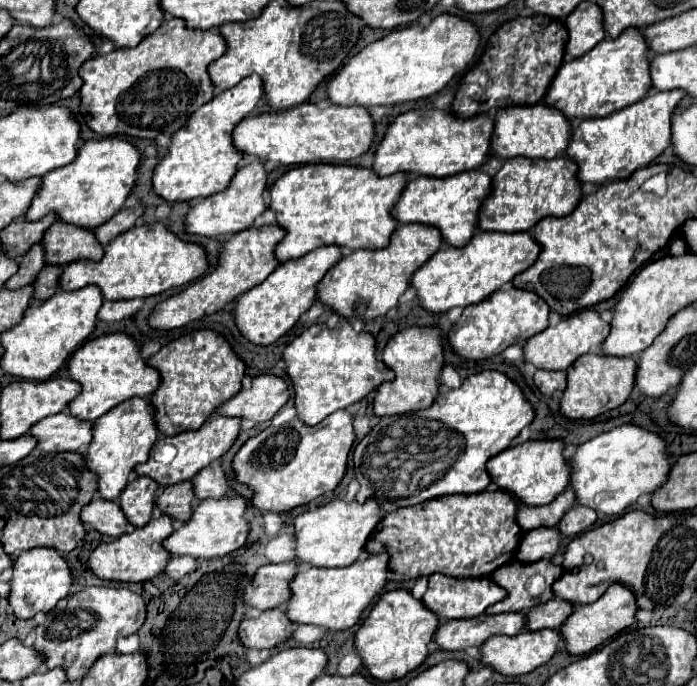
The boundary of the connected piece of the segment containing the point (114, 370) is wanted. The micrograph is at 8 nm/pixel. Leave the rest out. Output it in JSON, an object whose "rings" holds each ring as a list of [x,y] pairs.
{"rings":[[[123,331],[101,335],[81,345],[69,359],[69,373],[71,379],[79,381],[83,387],[83,391],[69,403],[69,411],[83,421],[95,421],[131,397],[153,395],[161,385],[159,371],[147,365],[141,357],[139,343]]]}

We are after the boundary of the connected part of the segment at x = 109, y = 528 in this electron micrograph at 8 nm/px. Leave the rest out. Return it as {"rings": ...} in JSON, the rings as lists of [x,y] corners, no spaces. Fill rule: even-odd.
{"rings":[[[95,497],[89,505],[85,505],[81,511],[81,521],[91,523],[99,533],[109,537],[121,537],[129,527],[129,521],[123,517],[119,503],[101,501],[101,497]]]}

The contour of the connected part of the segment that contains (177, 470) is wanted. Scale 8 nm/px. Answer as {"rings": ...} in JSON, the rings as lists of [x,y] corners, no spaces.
{"rings":[[[213,415],[209,421],[205,421],[195,431],[185,431],[185,433],[179,433],[179,435],[173,435],[173,437],[161,437],[163,443],[171,443],[171,445],[177,447],[177,457],[169,465],[157,463],[153,457],[149,457],[147,463],[141,463],[141,465],[135,467],[135,473],[151,477],[159,485],[163,485],[163,487],[179,483],[179,481],[189,481],[189,479],[195,477],[197,471],[201,471],[203,467],[211,465],[215,459],[219,459],[221,455],[225,455],[231,449],[231,445],[235,443],[235,439],[239,437],[239,431],[241,431],[241,419]]]}

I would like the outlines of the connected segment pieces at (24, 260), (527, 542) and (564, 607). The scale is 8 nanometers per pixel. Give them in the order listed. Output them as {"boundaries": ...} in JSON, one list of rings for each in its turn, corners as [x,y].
{"boundaries":[[[[37,243],[29,249],[27,255],[19,259],[19,271],[5,283],[5,287],[19,289],[31,285],[37,279],[37,273],[43,269],[43,265],[45,265],[45,249],[41,243]]],[[[557,525],[527,531],[527,535],[523,537],[519,545],[517,559],[523,563],[529,563],[529,561],[537,561],[543,557],[553,557],[561,545],[561,539],[563,539],[563,533],[559,533]]],[[[551,599],[543,605],[537,605],[531,611],[527,611],[527,619],[529,619],[527,629],[531,629],[531,631],[539,631],[545,627],[559,629],[561,623],[573,613],[573,609],[575,609],[575,605],[565,599]]]]}

